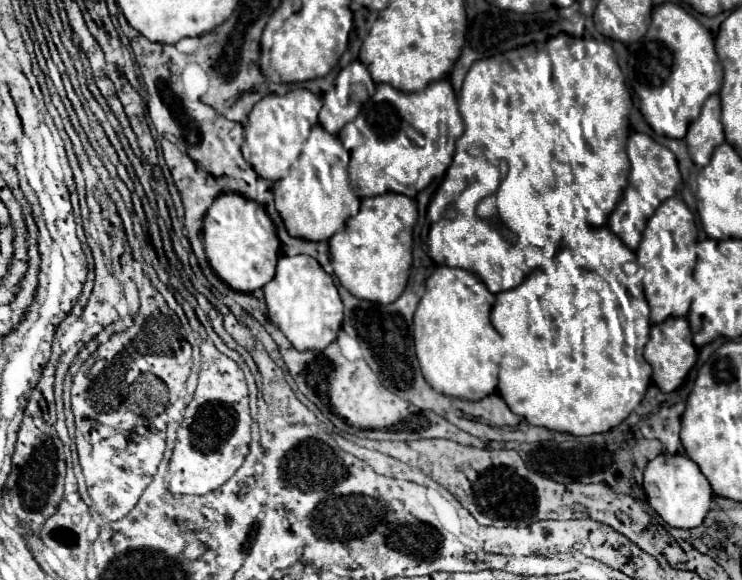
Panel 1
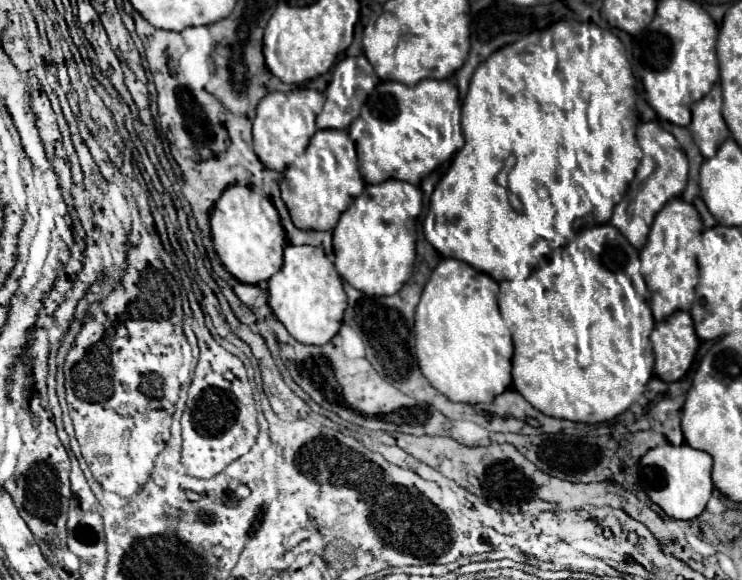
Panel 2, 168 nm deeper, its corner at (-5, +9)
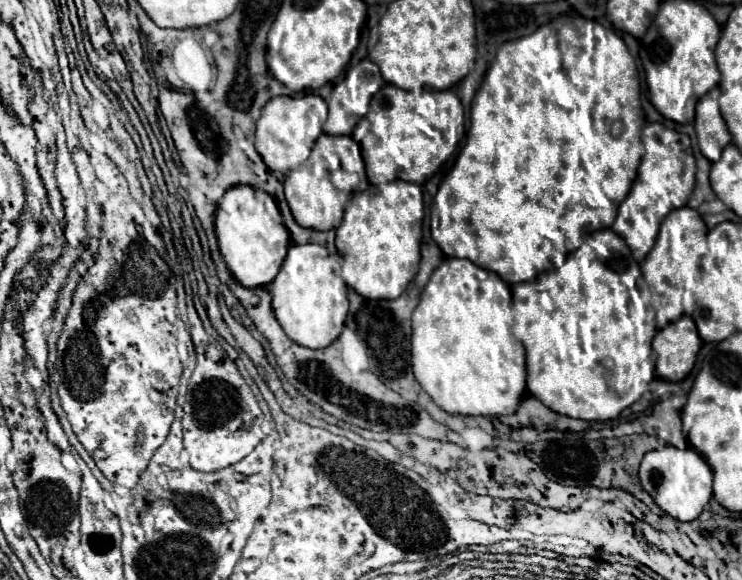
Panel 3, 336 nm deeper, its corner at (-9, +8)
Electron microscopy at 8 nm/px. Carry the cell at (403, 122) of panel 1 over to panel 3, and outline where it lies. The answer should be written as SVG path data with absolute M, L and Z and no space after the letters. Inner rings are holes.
M385 85L369 105L369 113L359 121L352 138L359 144L361 155L367 169L369 183L379 185L383 181L411 181L423 185L457 149L458 144L465 136L465 118L463 105L453 91L431 91L425 89L423 93L405 91L395 85Z

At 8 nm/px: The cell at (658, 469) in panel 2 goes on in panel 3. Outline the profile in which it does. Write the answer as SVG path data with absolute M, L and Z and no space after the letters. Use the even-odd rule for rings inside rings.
M665 445L649 451L639 467L639 479L643 489L655 499L655 503L677 521L693 521L711 499L713 471L707 461L693 449L677 449Z

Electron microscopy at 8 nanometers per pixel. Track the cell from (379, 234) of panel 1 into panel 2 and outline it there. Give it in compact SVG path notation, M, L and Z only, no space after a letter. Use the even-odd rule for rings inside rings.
M387 180L381 184L365 186L363 194L355 198L353 204L343 212L339 224L333 230L333 260L343 280L367 296L391 296L401 290L413 272L416 259L415 222L422 210L422 198L421 188L401 180Z

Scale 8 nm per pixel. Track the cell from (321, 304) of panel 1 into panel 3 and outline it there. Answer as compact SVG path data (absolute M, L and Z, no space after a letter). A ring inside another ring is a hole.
M307 243L292 244L283 261L279 275L271 281L273 311L291 341L309 349L323 349L333 343L349 311L347 285L341 279L341 265L331 259L329 251L323 245Z

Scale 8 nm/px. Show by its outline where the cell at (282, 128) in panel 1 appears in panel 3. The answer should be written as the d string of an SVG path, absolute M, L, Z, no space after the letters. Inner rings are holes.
M309 93L303 97L273 97L263 107L261 119L257 121L255 149L259 151L269 169L289 173L309 157L313 143L323 133L321 127L325 119L327 119L327 103L319 95Z

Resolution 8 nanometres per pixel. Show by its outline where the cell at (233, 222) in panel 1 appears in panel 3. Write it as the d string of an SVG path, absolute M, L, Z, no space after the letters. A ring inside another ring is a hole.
M249 185L231 187L223 195L223 201L219 201L215 213L215 231L219 251L229 271L243 287L263 287L271 283L279 273L291 245L289 231L283 224L275 199L265 191Z

